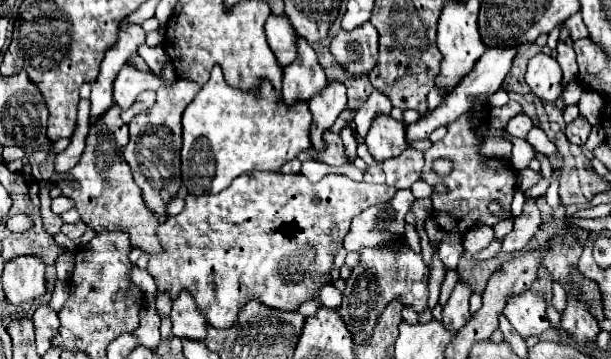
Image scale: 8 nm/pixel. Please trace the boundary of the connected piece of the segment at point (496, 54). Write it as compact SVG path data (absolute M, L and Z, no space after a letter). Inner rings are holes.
M487 49L487 51L479 57L479 61L475 63L475 67L461 79L461 83L459 83L453 91L449 91L449 93L445 95L445 101L443 101L441 105L437 105L433 111L427 111L427 113L421 115L421 117L419 117L417 111L409 111L409 109L403 111L403 121L407 123L407 127L405 127L407 143L419 141L419 139L429 139L429 135L431 135L437 127L445 127L445 125L457 121L461 115L469 113L469 111L475 107L475 105L473 105L475 101L487 101L489 95L495 93L495 91L501 87L501 83L503 83L507 71L511 69L511 61L513 61L515 53L517 53L517 49ZM417 117L419 117L419 121L415 121ZM411 121L415 121L415 123L411 123Z

